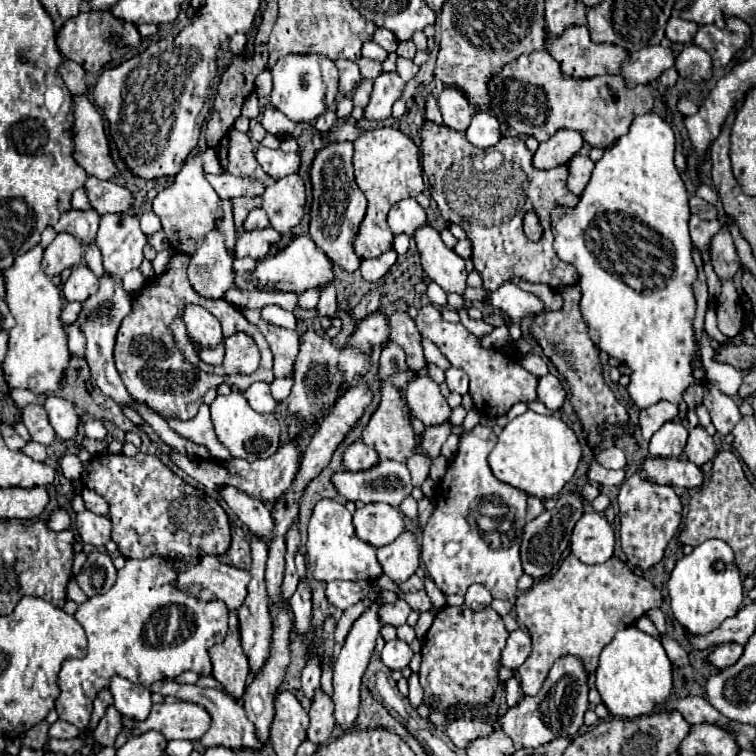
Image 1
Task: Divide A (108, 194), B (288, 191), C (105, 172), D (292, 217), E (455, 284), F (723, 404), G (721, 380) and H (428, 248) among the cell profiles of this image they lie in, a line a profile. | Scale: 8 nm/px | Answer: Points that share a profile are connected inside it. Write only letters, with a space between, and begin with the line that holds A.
A
B D
C
E H
F
G

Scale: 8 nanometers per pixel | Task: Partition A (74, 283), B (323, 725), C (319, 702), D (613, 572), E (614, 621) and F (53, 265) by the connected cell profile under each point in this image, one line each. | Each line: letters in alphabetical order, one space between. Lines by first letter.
A
B C
D E
F

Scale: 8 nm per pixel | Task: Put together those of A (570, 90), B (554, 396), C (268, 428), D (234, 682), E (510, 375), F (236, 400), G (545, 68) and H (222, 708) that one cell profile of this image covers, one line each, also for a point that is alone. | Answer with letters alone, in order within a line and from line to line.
A G
B
C F
D
E
H

